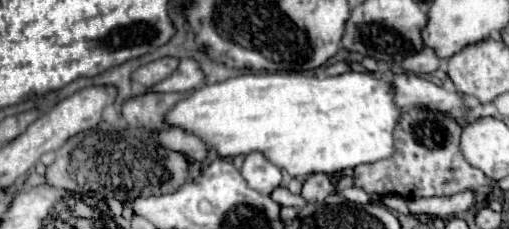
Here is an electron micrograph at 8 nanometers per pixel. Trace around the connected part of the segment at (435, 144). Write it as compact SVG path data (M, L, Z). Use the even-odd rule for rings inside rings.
M409 108L403 110L403 118L395 128L395 156L373 162L361 164L355 168L355 186L363 188L367 194L377 192L381 196L397 194L405 198L429 198L429 196L445 196L455 194L465 188L475 190L475 198L483 200L491 196L491 186L487 176L473 168L459 150L461 140L461 126L455 118L429 112L423 108Z

